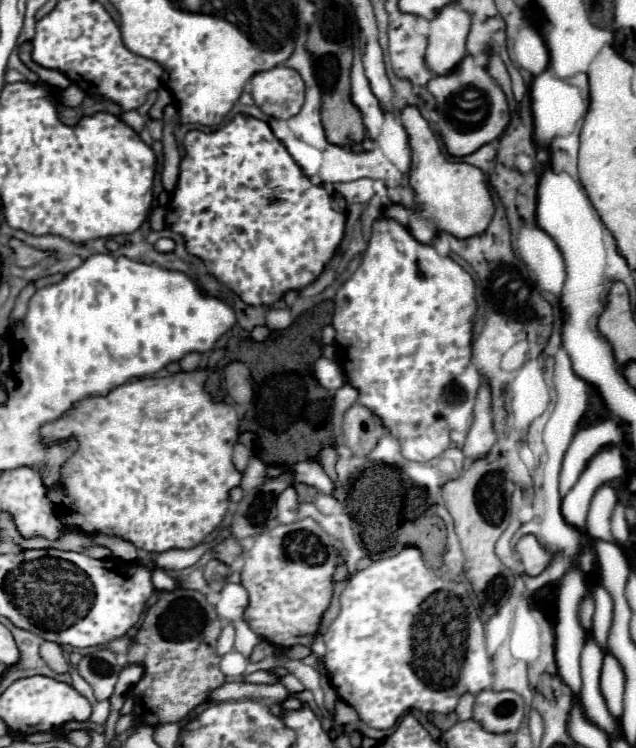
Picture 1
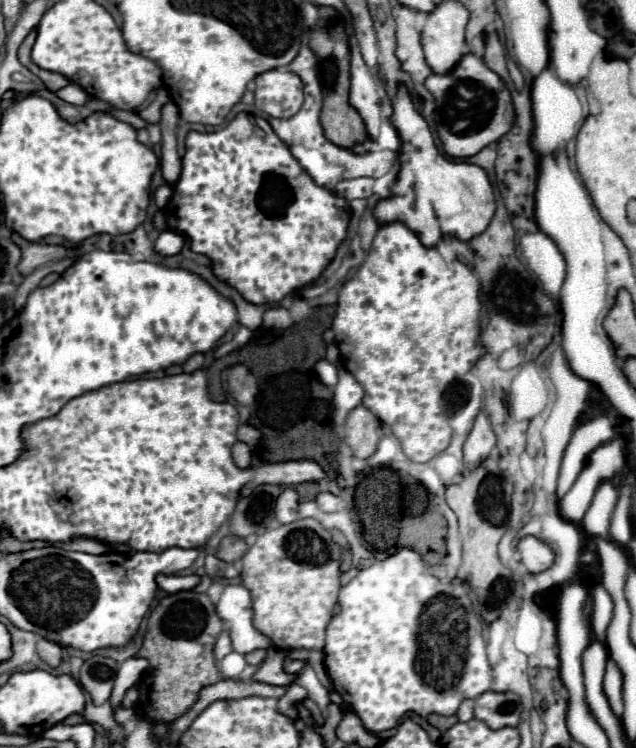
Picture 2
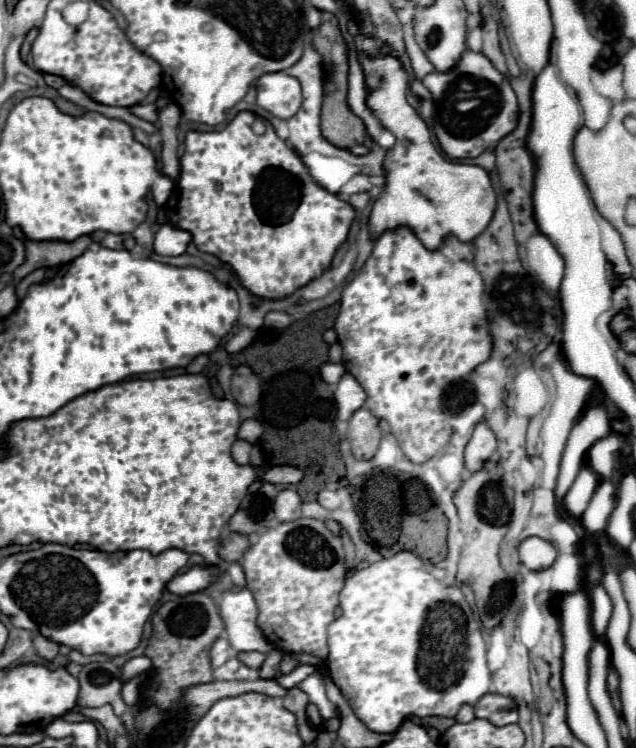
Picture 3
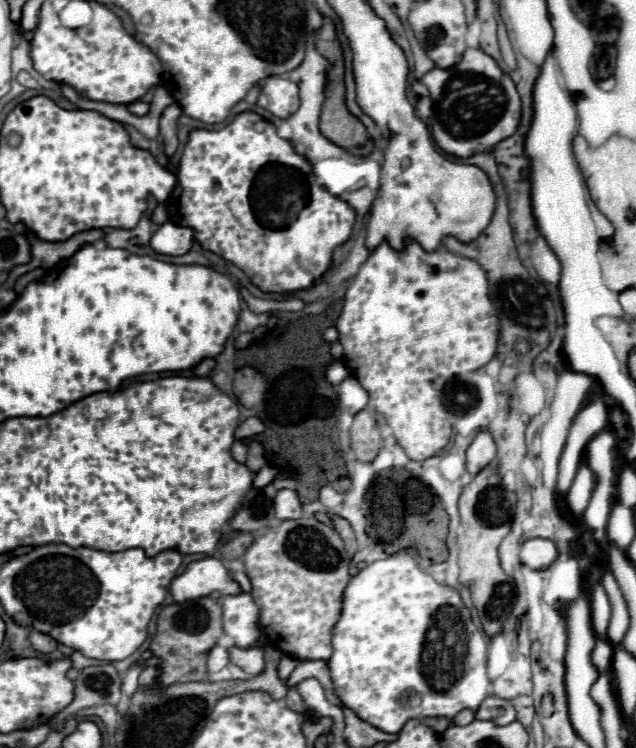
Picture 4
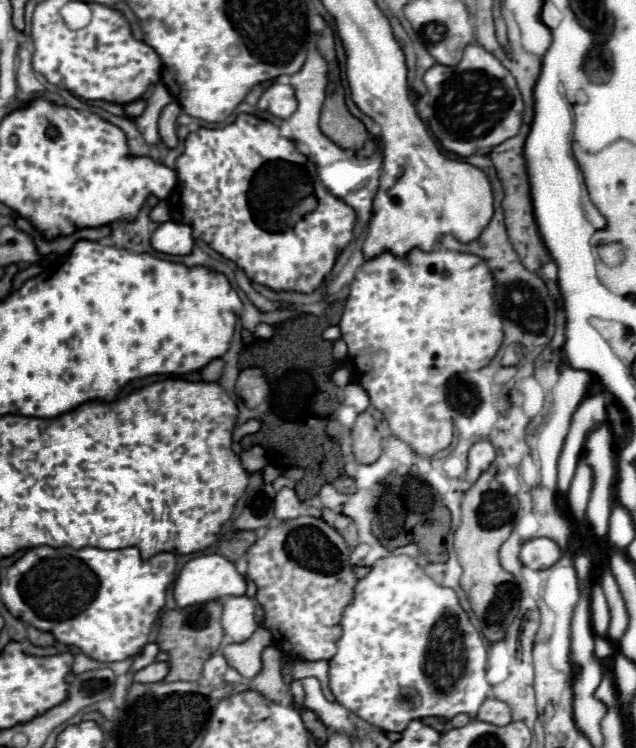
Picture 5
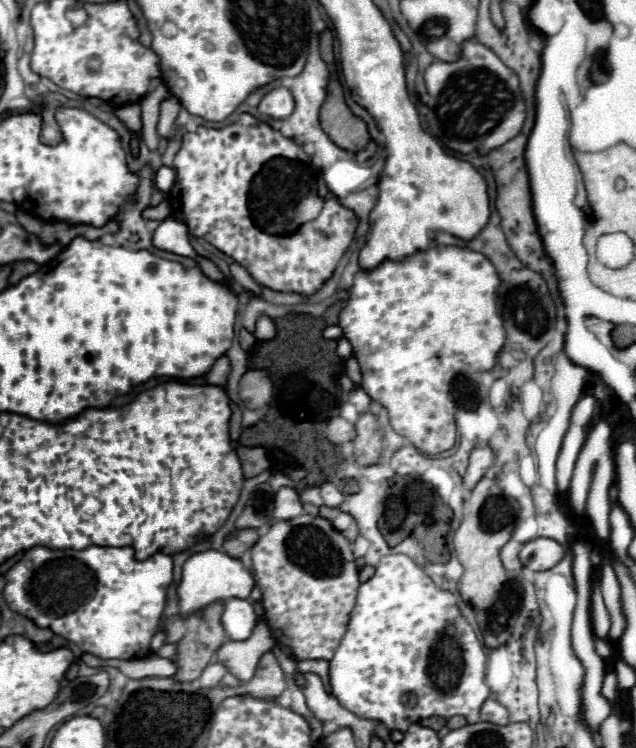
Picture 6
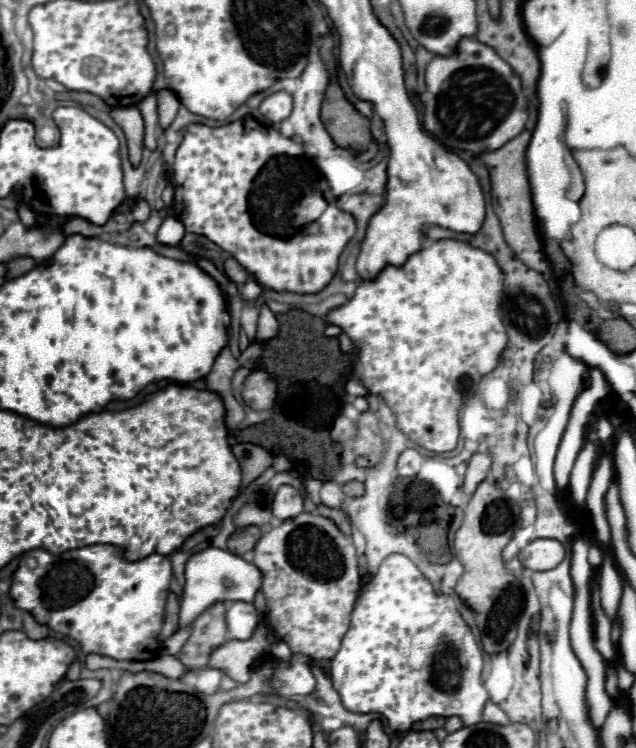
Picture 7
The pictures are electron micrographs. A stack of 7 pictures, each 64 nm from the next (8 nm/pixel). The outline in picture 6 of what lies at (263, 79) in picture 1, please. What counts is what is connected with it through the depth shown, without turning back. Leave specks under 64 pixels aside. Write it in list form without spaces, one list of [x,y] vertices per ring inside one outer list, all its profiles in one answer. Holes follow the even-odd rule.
[[[276,88],[268,92],[262,102],[258,104],[258,112],[274,118],[274,120],[284,120],[292,114],[294,110],[294,98],[286,88]]]

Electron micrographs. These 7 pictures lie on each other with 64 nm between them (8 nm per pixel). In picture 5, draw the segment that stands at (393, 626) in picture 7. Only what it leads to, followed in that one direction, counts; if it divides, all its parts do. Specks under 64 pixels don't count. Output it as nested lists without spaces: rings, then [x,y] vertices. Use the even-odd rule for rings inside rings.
[[[410,556],[380,558],[372,566],[370,574],[364,576],[362,580],[358,580],[358,584],[354,588],[354,600],[346,606],[346,610],[342,614],[342,630],[344,630],[344,634],[338,640],[338,652],[330,660],[332,694],[344,708],[348,708],[350,712],[360,716],[362,720],[366,720],[366,722],[370,722],[370,724],[374,724],[374,726],[378,726],[386,732],[404,732],[404,728],[410,724],[410,720],[420,720],[420,718],[426,718],[426,716],[438,716],[438,718],[450,720],[456,714],[468,714],[468,716],[472,716],[472,720],[476,720],[476,712],[478,712],[480,704],[490,696],[490,684],[486,682],[486,644],[484,644],[484,638],[470,624],[468,614],[458,604],[454,590],[438,586],[428,574],[424,574],[424,570]]]

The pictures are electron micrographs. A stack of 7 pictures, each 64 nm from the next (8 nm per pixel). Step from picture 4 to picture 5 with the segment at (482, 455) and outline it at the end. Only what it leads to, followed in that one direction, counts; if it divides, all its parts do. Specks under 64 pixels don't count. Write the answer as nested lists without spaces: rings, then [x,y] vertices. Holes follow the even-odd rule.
[[[478,440],[472,448],[470,448],[470,454],[468,454],[468,472],[466,472],[466,480],[470,484],[474,484],[480,474],[484,470],[488,470],[488,466],[492,464],[496,456],[496,450],[494,446],[488,442],[488,440]]]

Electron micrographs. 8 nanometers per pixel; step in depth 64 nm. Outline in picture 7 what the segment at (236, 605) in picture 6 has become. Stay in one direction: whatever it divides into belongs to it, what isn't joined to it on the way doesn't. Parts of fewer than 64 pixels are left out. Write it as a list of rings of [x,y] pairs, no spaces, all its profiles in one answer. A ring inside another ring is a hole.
[[[230,602],[226,610],[226,622],[230,638],[248,640],[258,626],[258,614],[254,604],[248,602]]]

